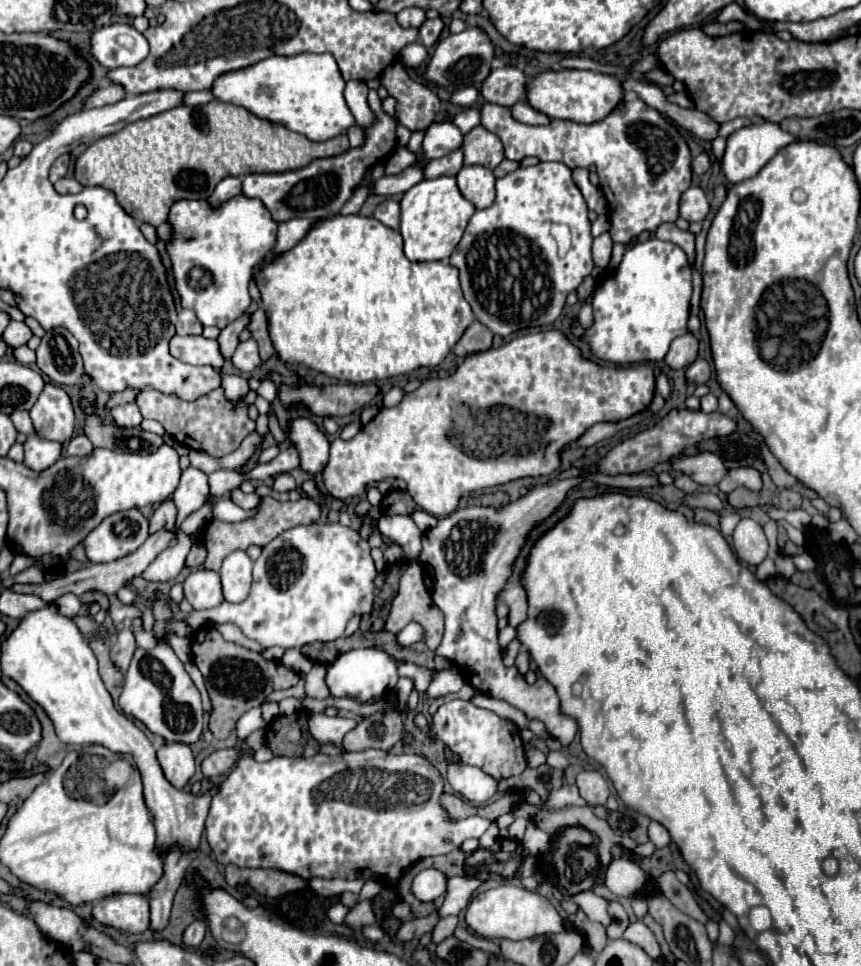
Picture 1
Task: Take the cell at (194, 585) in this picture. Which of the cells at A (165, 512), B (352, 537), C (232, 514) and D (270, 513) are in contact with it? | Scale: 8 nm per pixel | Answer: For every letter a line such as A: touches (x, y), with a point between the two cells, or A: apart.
A: apart
B: touches (209, 608)
C: apart
D: touches (210, 568)

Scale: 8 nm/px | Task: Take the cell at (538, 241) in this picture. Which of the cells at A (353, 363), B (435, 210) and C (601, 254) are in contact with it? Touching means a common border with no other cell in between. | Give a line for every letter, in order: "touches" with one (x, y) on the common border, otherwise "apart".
A: touches (461, 289)
B: touches (462, 235)
C: touches (591, 253)

